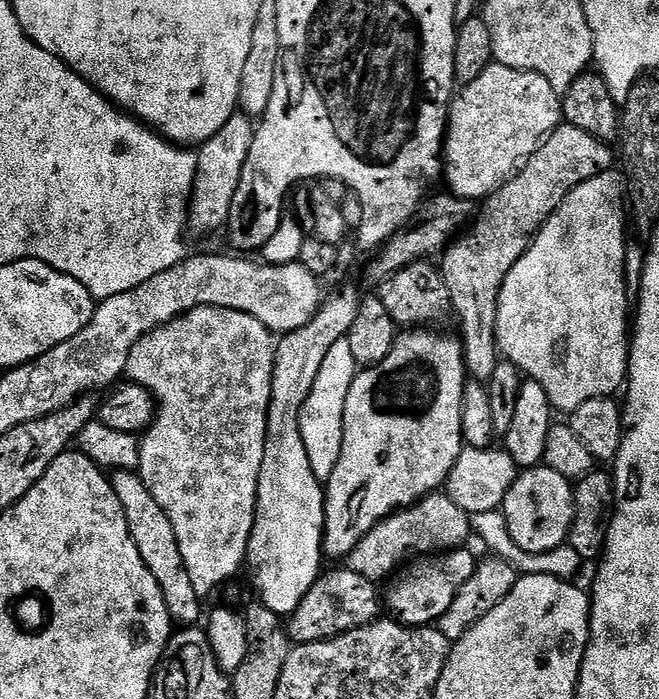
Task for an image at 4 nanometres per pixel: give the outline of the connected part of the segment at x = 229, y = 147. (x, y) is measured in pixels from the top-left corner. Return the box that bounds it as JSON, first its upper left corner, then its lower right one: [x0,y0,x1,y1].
[187,114,253,232]

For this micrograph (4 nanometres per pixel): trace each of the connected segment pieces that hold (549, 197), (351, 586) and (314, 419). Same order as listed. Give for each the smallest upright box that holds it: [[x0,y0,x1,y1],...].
[[438,123,613,382],[287,566,382,645],[300,338,358,478]]

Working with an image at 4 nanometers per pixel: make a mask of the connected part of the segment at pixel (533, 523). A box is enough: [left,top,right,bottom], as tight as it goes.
[502,466,576,552]

